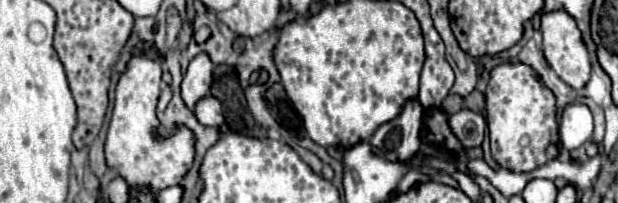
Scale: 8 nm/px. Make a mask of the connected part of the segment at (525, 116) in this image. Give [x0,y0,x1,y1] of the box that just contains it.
[485,62,561,172]

